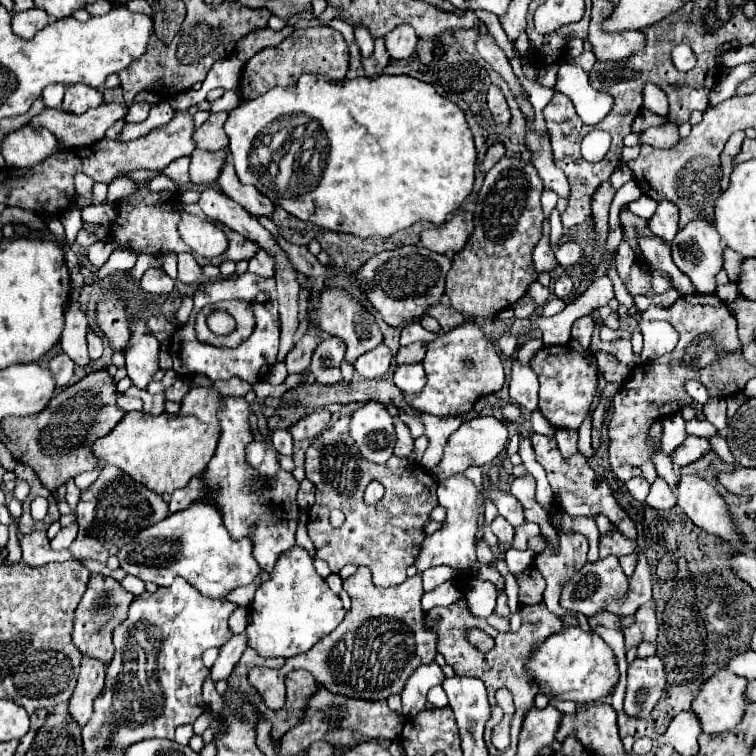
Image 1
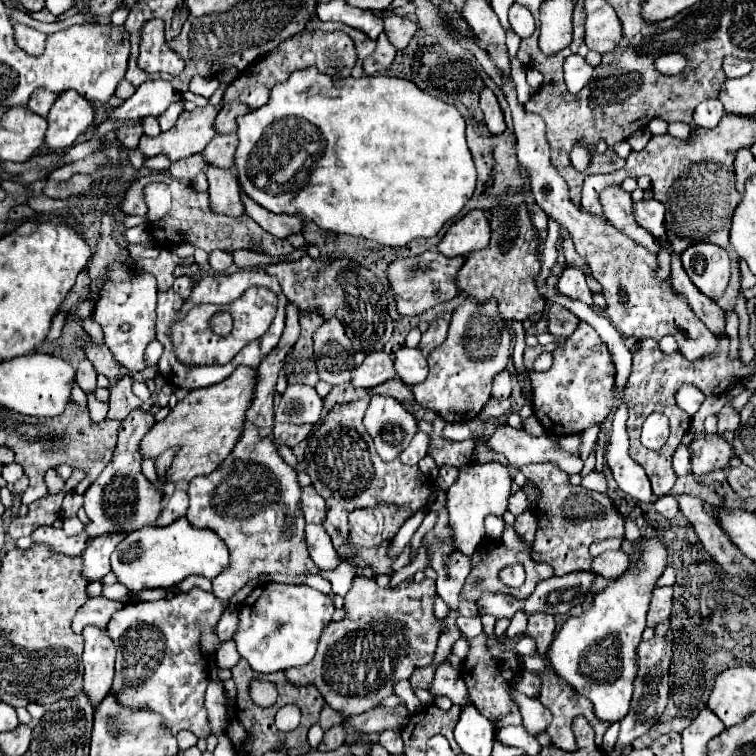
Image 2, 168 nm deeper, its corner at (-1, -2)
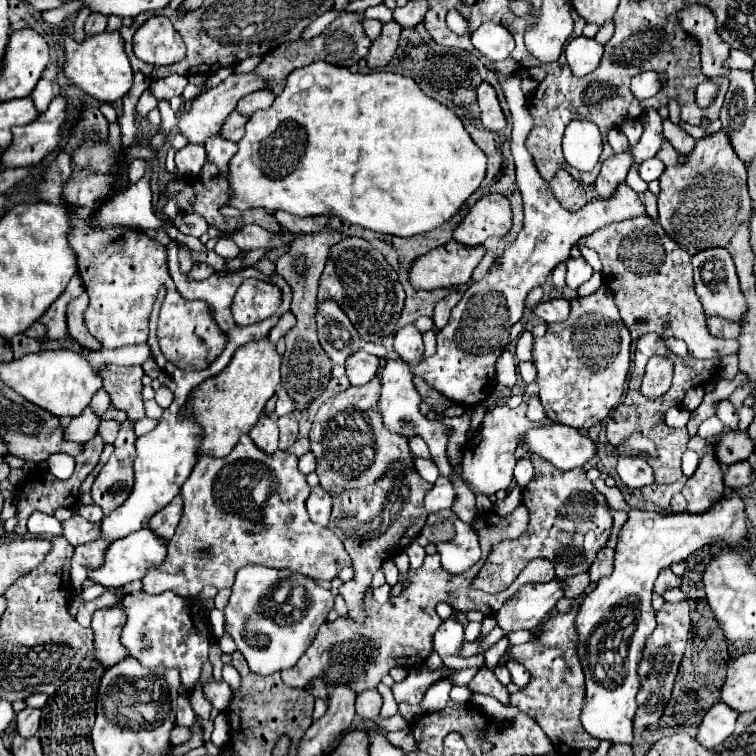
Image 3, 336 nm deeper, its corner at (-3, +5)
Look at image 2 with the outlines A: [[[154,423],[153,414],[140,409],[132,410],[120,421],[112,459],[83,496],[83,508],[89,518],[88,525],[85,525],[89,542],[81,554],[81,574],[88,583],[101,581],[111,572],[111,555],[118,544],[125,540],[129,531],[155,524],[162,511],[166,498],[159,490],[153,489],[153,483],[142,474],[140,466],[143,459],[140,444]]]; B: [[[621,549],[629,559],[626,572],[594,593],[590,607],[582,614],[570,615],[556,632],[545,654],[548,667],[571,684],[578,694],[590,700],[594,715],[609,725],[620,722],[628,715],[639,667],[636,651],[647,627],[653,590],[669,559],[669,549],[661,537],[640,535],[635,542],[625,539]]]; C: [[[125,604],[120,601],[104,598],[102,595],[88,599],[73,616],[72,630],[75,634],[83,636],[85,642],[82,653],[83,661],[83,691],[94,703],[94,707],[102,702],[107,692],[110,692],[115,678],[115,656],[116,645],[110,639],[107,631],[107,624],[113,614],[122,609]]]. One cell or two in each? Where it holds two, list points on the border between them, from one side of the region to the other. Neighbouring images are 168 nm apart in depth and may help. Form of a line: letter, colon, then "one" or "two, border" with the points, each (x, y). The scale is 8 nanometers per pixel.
A: two, border (128, 531), (125, 528), (115, 528), (89, 539)
B: one
C: two, border (105, 628), (88, 624), (81, 634)

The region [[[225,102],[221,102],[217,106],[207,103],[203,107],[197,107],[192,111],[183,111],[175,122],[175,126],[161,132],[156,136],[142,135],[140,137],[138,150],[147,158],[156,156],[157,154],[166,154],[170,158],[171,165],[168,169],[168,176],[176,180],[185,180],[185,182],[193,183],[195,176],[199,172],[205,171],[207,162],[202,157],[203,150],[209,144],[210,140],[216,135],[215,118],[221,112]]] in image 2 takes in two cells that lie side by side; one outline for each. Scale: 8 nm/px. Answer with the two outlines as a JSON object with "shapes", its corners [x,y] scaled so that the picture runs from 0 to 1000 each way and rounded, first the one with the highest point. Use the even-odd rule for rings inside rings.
{"shapes":[[[[294,134],[287,140],[274,136],[271,140],[261,142],[251,148],[242,147],[235,160],[231,161],[231,167],[225,169],[225,172],[213,175],[202,181],[188,179],[181,197],[194,209],[206,206],[208,204],[220,204],[226,214],[233,214],[242,209],[255,206],[257,204],[267,202],[278,185],[287,177],[284,156],[292,148],[295,140],[298,140],[298,135]]],[[[257,204],[233,214],[226,214],[221,230],[233,238],[255,242],[258,233],[263,228],[271,226],[271,220],[274,220],[274,214],[270,213],[267,204]]]]}

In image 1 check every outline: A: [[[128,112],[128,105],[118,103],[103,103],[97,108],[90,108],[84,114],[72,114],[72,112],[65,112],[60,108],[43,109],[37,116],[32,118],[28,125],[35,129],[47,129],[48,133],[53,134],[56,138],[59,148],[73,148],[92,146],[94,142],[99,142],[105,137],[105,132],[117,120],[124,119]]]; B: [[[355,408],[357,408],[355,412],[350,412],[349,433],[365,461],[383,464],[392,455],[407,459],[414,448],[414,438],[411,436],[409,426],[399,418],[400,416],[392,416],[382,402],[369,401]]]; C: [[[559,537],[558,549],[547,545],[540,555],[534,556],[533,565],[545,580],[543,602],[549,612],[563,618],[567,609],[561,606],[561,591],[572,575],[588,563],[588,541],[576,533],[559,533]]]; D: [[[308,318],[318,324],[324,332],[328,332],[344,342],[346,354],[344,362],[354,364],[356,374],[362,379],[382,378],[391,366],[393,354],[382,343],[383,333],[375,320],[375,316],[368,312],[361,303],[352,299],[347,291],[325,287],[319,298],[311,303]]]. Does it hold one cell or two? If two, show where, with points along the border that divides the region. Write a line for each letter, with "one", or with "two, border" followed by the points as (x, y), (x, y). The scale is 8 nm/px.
A: one
B: two, border (392, 416), (391, 421), (394, 429), (393, 454)
C: one
D: two, border (381, 343), (366, 351), (354, 363)

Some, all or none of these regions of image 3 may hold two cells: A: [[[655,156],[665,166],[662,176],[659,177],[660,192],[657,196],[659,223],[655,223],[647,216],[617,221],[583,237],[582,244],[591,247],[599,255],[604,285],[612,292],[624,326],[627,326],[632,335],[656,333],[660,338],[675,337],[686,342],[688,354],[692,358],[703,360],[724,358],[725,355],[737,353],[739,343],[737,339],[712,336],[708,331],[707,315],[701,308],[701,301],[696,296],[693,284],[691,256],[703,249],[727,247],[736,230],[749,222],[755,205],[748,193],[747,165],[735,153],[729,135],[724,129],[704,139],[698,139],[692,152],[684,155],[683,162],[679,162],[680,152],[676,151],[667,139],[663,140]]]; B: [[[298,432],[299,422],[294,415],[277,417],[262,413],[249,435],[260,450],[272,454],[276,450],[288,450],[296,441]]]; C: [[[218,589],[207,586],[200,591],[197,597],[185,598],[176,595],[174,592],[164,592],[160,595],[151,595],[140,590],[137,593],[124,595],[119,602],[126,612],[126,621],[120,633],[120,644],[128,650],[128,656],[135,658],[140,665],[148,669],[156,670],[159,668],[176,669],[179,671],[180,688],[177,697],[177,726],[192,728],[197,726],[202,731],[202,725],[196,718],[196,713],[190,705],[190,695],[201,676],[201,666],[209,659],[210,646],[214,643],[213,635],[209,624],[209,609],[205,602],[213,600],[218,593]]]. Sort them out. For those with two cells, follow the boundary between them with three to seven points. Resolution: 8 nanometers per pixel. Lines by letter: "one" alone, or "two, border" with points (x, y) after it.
A: two, border (659, 223), (663, 230), (690, 256)
B: two, border (277, 417), (278, 433), (279, 449)
C: one

